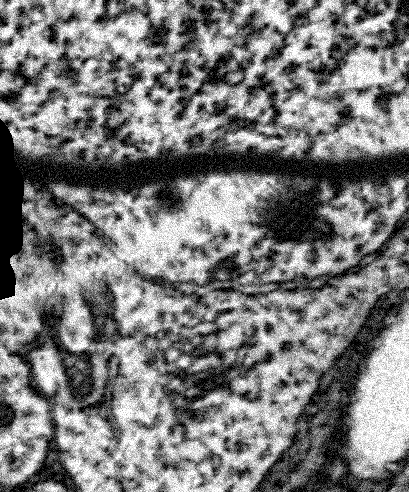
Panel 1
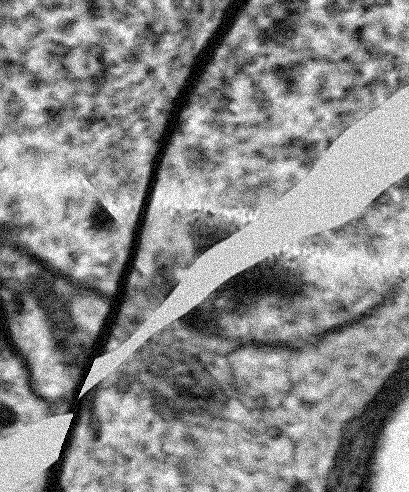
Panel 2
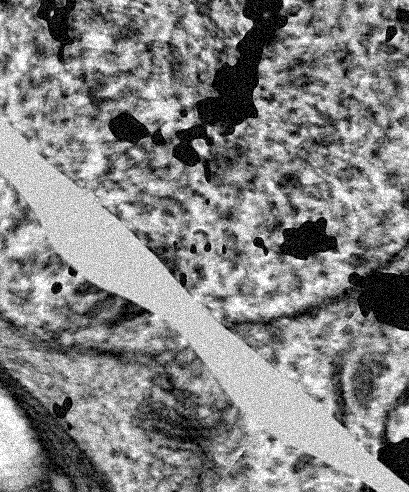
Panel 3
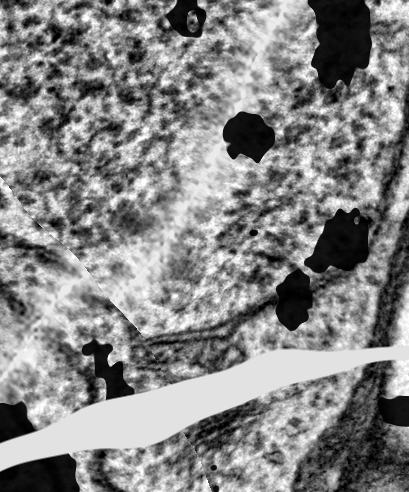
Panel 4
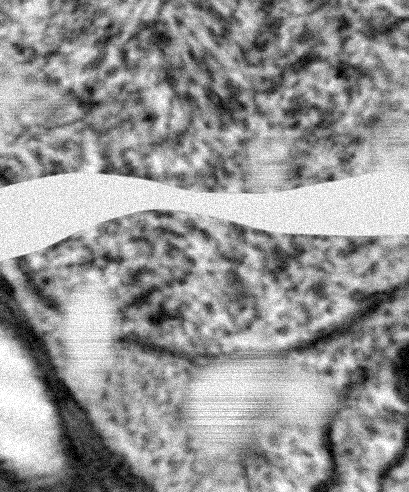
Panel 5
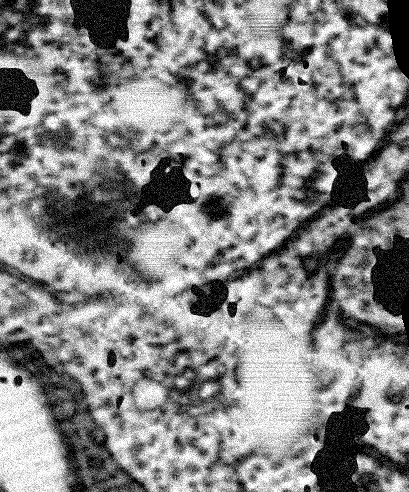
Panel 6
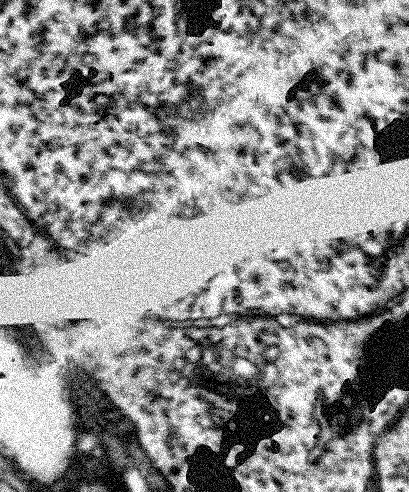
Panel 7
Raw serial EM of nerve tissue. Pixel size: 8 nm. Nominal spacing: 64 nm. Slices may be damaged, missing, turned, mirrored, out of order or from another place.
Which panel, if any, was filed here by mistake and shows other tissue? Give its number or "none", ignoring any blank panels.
none

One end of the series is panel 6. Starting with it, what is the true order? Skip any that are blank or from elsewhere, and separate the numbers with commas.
6, 2, 1, 7, 3, 5, 4

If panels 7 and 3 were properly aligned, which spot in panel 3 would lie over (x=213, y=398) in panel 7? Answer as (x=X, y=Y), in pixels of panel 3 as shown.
(x=176, y=457)

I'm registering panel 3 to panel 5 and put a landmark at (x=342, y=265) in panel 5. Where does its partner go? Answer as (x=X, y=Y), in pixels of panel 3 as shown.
(x=336, y=228)

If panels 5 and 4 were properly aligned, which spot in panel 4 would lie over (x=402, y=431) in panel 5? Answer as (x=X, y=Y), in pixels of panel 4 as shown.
(x=16, y=396)

